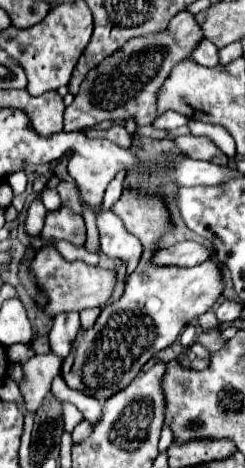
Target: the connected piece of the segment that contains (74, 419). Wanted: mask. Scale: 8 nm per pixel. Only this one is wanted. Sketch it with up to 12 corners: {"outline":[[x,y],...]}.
{"outline":[[69,402],[63,404],[65,430],[83,422],[83,414]]}

